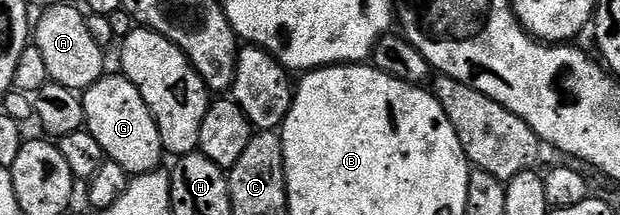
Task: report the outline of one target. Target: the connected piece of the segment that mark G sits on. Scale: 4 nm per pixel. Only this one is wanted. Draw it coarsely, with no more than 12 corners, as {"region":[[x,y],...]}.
{"region":[[121,73],[82,92],[85,129],[128,176],[165,152],[145,97]]}

